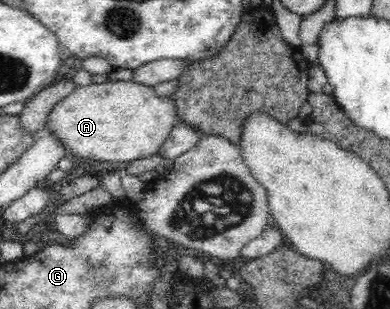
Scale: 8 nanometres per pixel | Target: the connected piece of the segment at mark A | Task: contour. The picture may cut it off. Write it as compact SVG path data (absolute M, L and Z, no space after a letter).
M114 80L77 86L69 96L65 96L61 102L53 106L48 116L47 128L59 139L61 147L71 150L75 157L124 166L132 160L145 158L159 151L176 122L176 106L171 98L161 98L150 86L133 80Z

